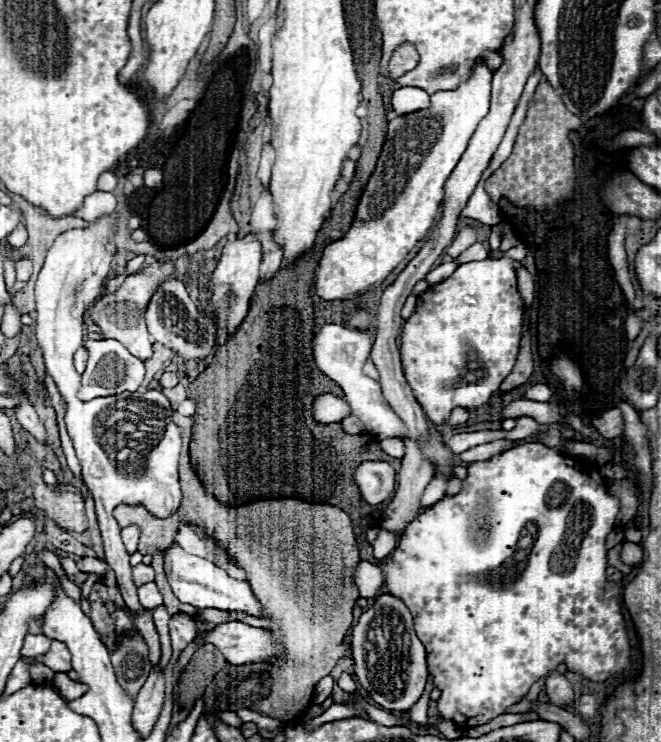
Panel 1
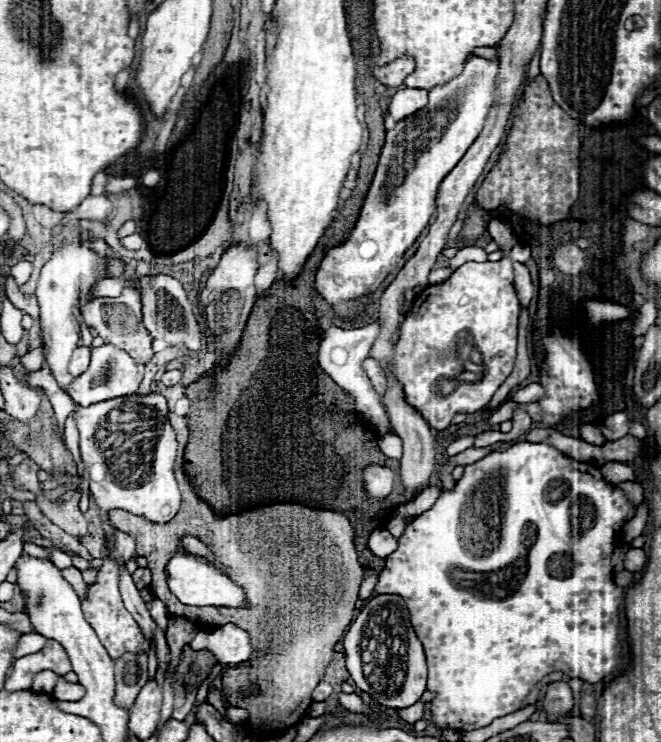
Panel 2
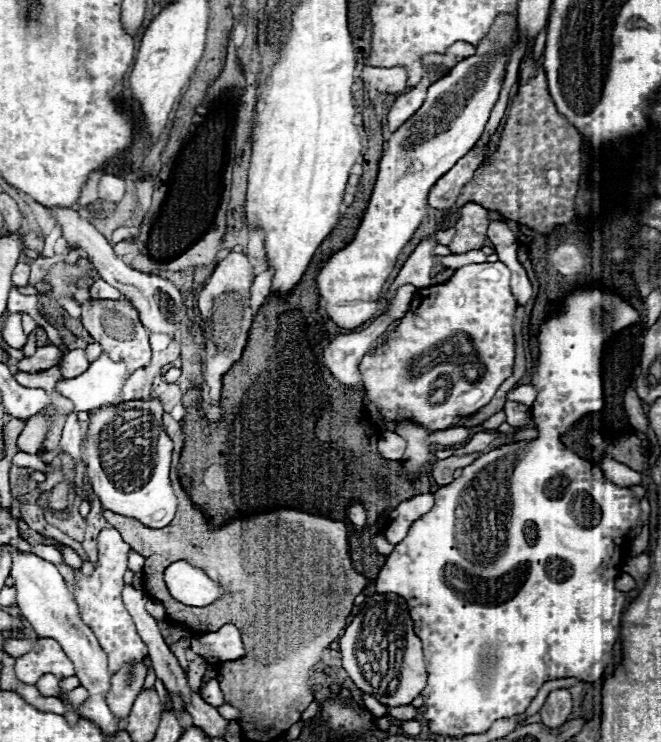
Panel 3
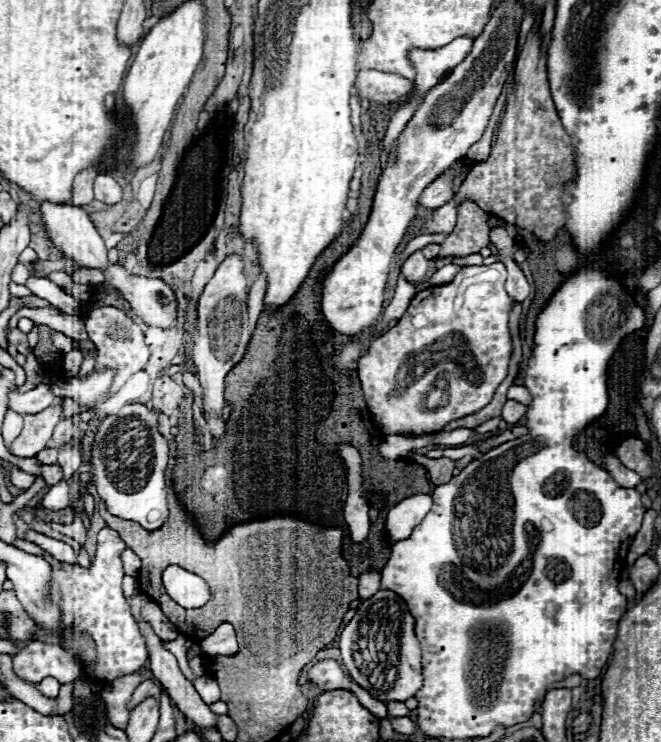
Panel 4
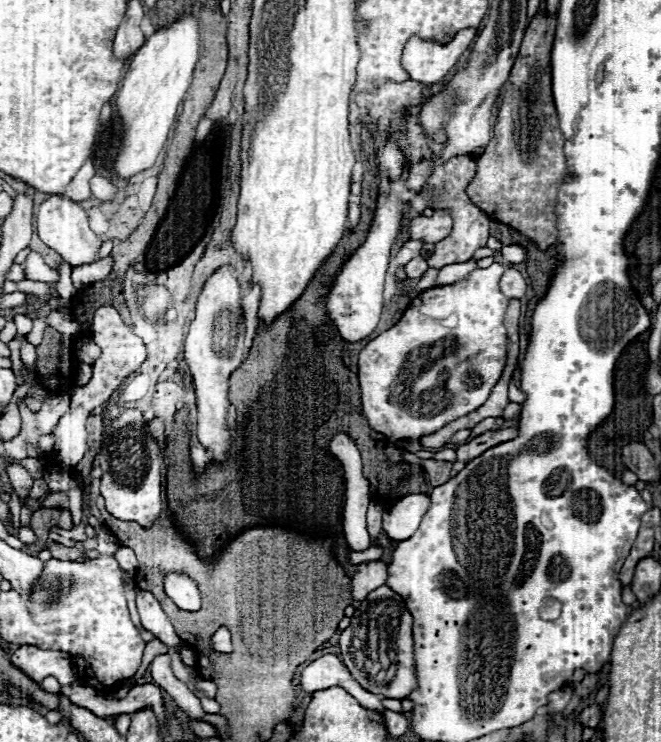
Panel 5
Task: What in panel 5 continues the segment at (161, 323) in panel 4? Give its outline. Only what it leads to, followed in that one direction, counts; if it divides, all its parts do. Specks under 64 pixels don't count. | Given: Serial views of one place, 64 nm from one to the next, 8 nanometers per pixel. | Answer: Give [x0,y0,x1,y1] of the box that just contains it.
[138,286,168,320]

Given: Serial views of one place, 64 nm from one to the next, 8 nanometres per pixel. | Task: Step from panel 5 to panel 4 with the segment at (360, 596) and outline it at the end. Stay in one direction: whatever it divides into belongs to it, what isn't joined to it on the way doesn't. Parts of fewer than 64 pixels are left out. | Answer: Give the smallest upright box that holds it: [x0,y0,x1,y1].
[358,570,382,598]

